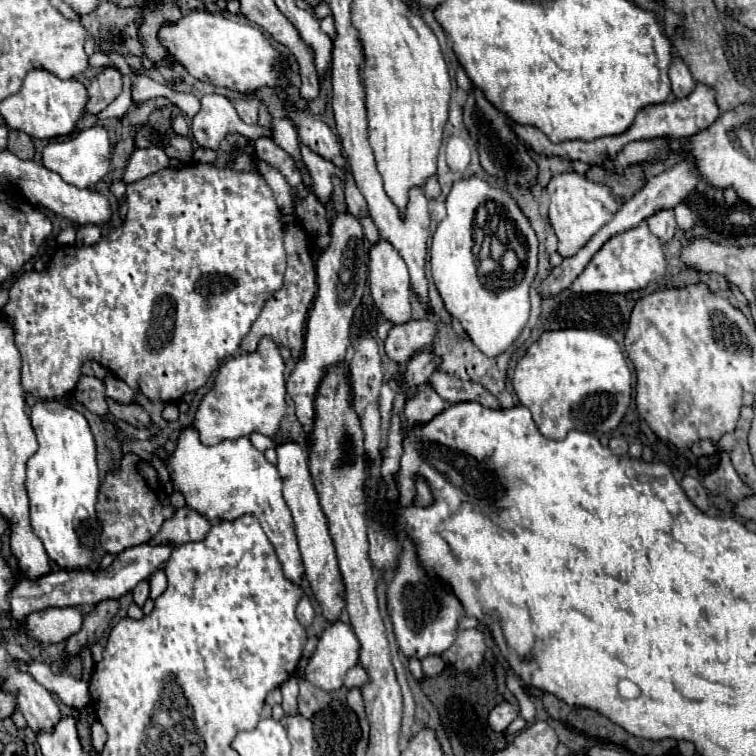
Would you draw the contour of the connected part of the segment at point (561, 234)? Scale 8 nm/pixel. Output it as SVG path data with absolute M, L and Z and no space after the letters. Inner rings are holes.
M565 171L551 177L547 185L549 193L549 223L559 239L557 253L561 257L573 257L621 207L621 201L613 197L611 189L603 183L585 179L575 171Z

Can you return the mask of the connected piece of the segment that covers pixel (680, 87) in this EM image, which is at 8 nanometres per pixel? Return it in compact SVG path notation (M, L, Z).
M673 57L671 59L671 67L669 67L669 81L671 81L671 89L675 97L685 97L687 93L691 93L695 81L691 77L689 67L685 65L685 61L681 57Z

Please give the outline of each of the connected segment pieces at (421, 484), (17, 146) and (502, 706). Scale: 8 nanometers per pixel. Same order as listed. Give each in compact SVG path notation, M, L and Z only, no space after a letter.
M417 479L417 497L415 497L415 505L431 505L433 497L429 493L429 487L423 479Z
M9 131L7 151L15 153L19 159L33 159L33 155L35 155L33 139L21 131Z
M503 701L489 713L489 725L495 731L505 731L515 717L517 717L517 709L511 703Z

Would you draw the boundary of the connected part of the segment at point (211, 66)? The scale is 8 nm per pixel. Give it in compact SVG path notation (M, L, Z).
M195 9L175 23L161 25L157 37L169 57L183 65L195 79L239 93L249 93L259 87L277 87L283 83L279 53L271 47L267 35L257 25L239 23L217 13Z

